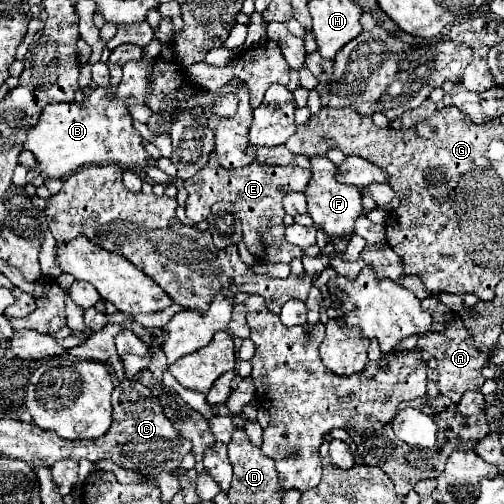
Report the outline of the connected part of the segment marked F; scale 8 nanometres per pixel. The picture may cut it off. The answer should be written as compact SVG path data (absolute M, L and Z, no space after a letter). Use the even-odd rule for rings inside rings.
M312 158L312 178L310 184L306 188L306 200L308 200L308 214L312 216L314 224L324 230L324 234L328 238L350 238L354 234L354 224L356 220L364 214L364 206L362 206L362 194L358 188L350 186L350 184L342 184L336 180L336 172L338 168L328 160L328 158Z

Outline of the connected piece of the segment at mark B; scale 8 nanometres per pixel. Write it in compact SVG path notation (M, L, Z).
M146 58L140 62L126 62L122 66L124 76L116 86L114 96L108 94L108 88L94 88L90 96L82 102L56 102L48 104L42 110L38 124L28 132L26 150L36 156L38 170L46 178L64 178L80 166L114 162L132 172L140 172L144 168L156 166L156 160L146 152L142 144L142 136L134 128L134 120L128 112L128 100L146 102L152 92L152 70L154 58Z

